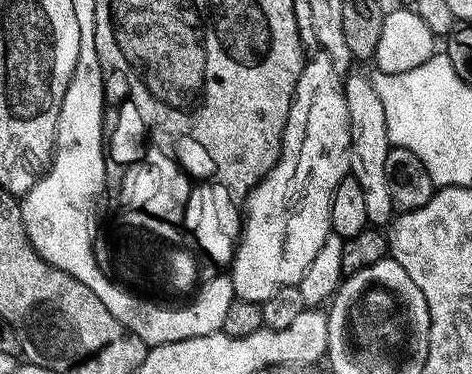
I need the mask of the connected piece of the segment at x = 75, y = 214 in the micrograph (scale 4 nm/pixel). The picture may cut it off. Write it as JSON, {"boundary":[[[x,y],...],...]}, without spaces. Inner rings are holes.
{"boundary":[[[73,70],[63,105],[59,109],[57,122],[57,143],[53,146],[53,162],[44,175],[37,180],[28,193],[20,200],[21,216],[27,229],[31,245],[55,269],[63,269],[76,279],[85,280],[93,289],[95,297],[107,305],[107,313],[119,321],[135,337],[139,337],[149,347],[167,345],[175,341],[187,341],[191,337],[216,335],[227,317],[227,308],[233,304],[233,280],[228,274],[206,278],[200,284],[200,298],[190,303],[157,311],[157,307],[141,305],[129,295],[121,295],[117,287],[101,279],[101,271],[90,255],[89,201],[93,191],[101,184],[101,75],[97,71]]]}

